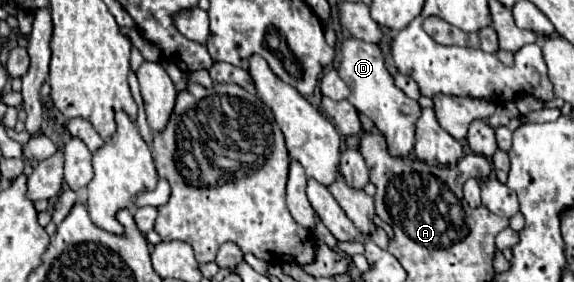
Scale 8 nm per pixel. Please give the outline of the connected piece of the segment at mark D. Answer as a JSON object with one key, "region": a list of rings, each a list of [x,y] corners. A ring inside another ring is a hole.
{"region":[[[348,38],[342,42],[342,64],[338,74],[350,88],[348,102],[374,122],[374,126],[386,138],[390,154],[394,154],[394,158],[406,158],[414,150],[414,122],[420,116],[420,106],[416,100],[410,100],[400,88],[394,86],[392,76],[384,68],[380,46]]]}

